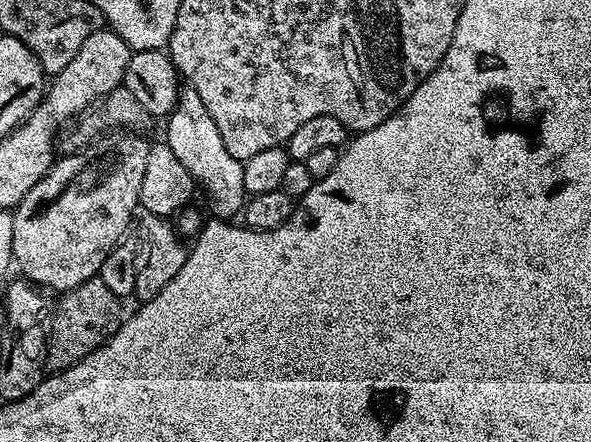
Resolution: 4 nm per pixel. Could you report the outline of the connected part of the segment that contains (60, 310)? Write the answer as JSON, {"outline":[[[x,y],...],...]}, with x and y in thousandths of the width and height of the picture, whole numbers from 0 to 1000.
{"outline":[[[164,624],[98,667],[86,704],[86,753],[80,760],[80,826],[86,842],[113,837],[178,778],[208,731],[210,686]]]}

